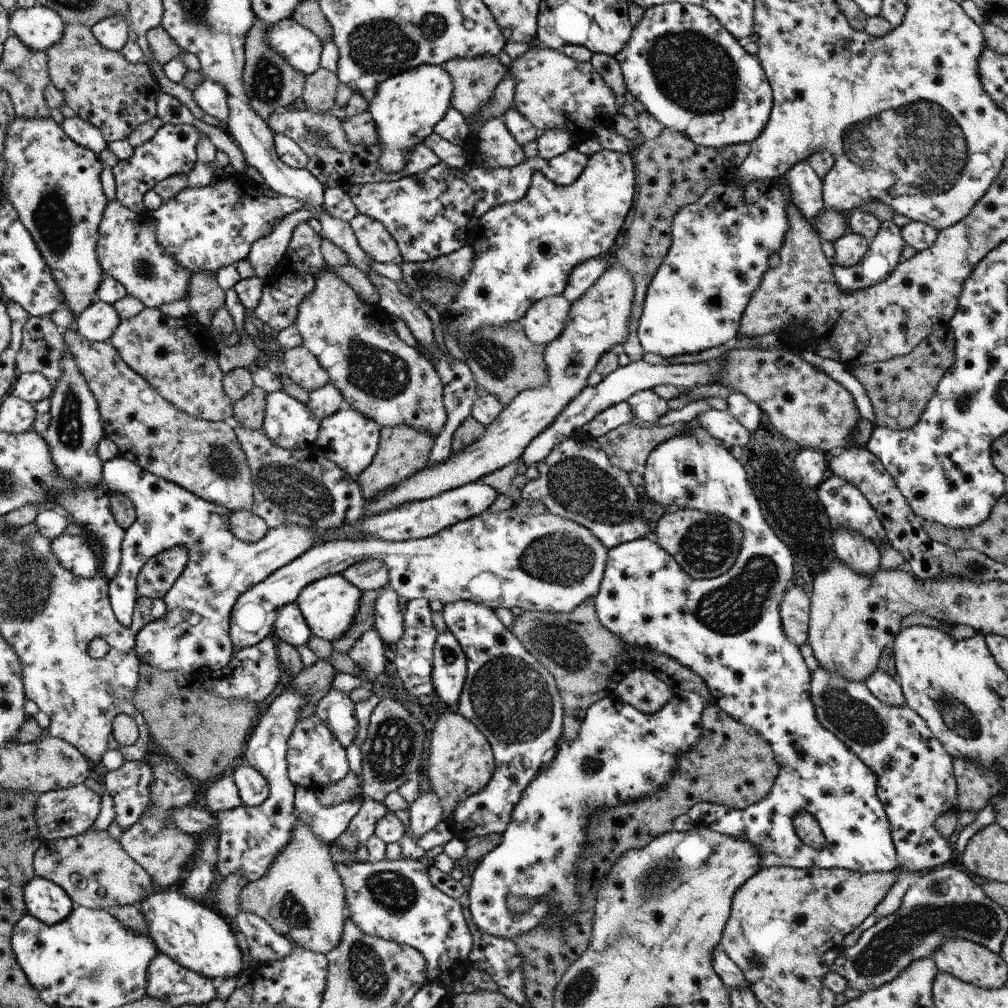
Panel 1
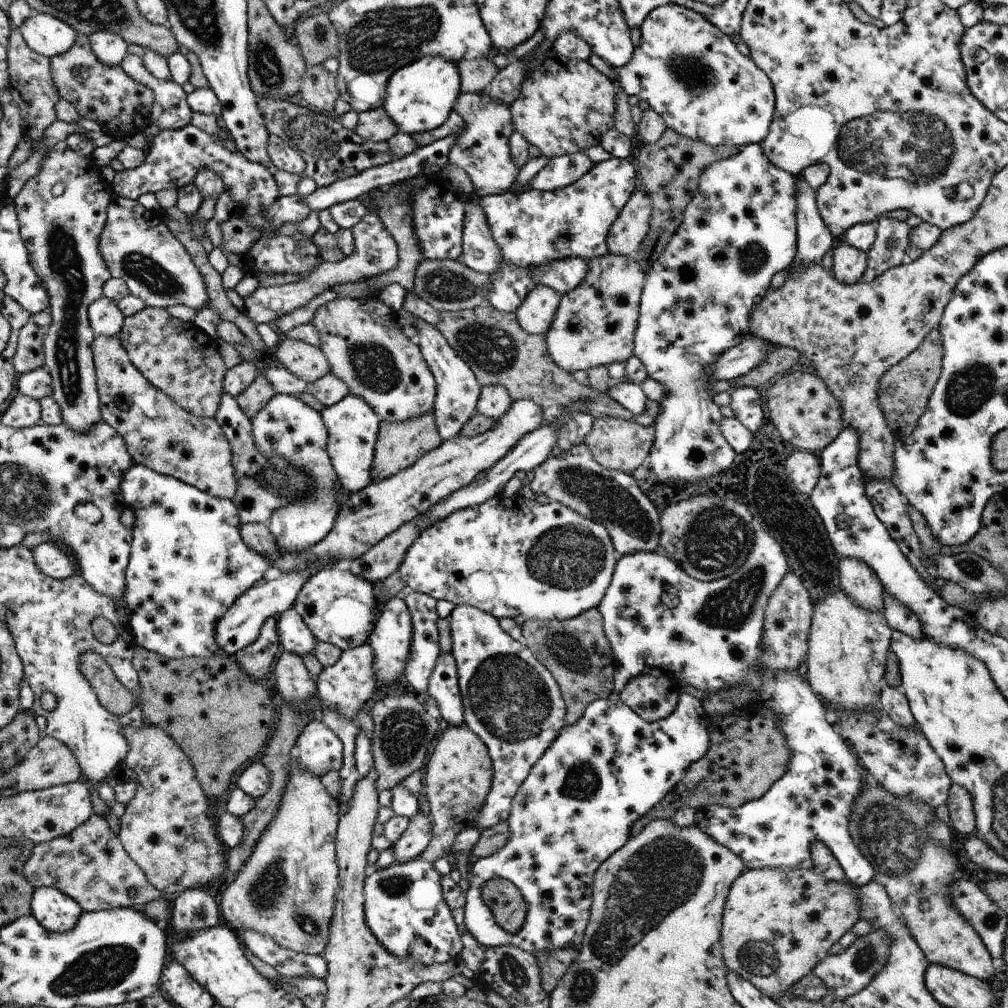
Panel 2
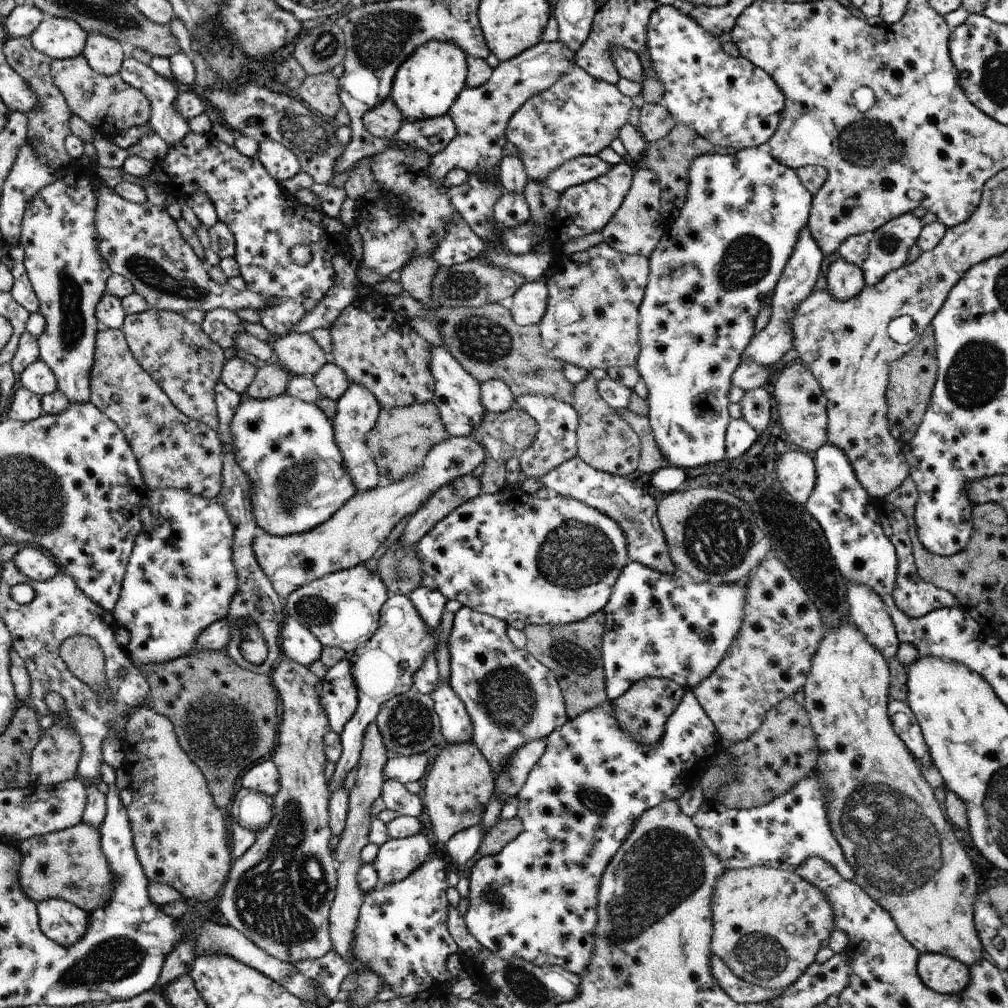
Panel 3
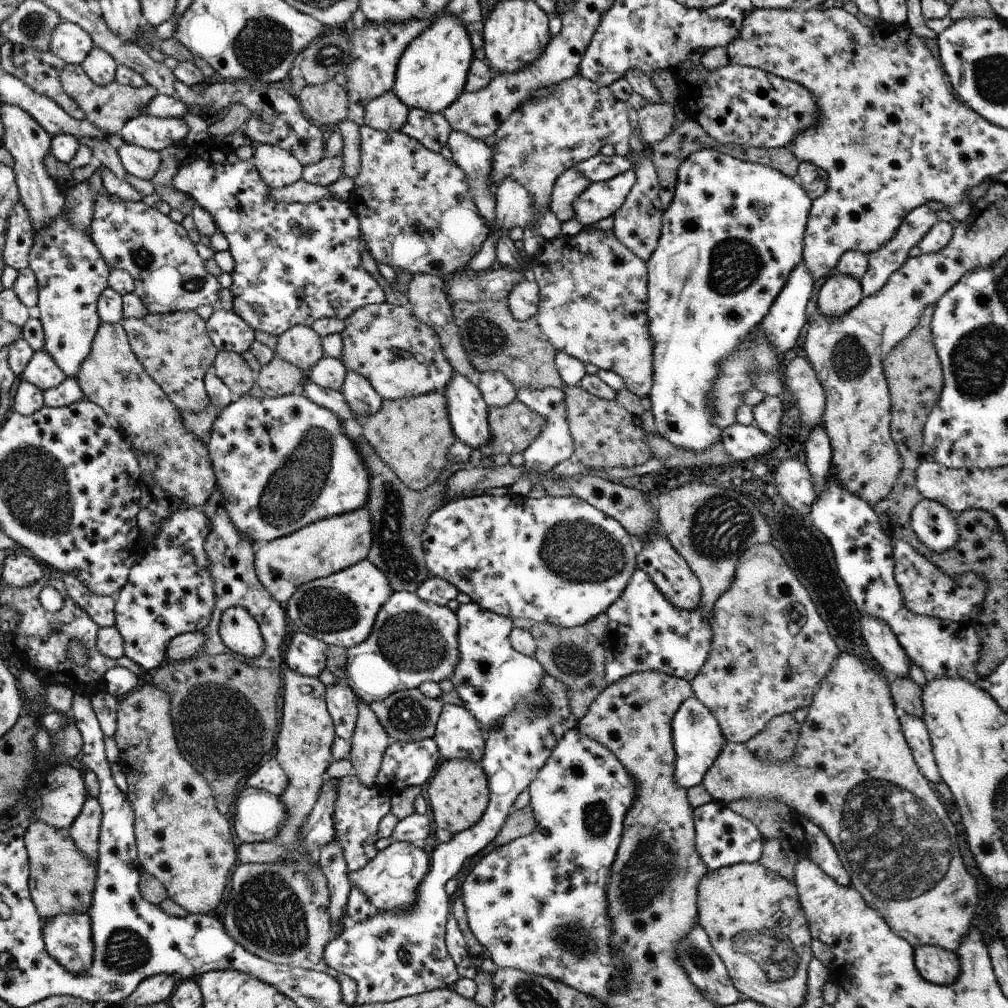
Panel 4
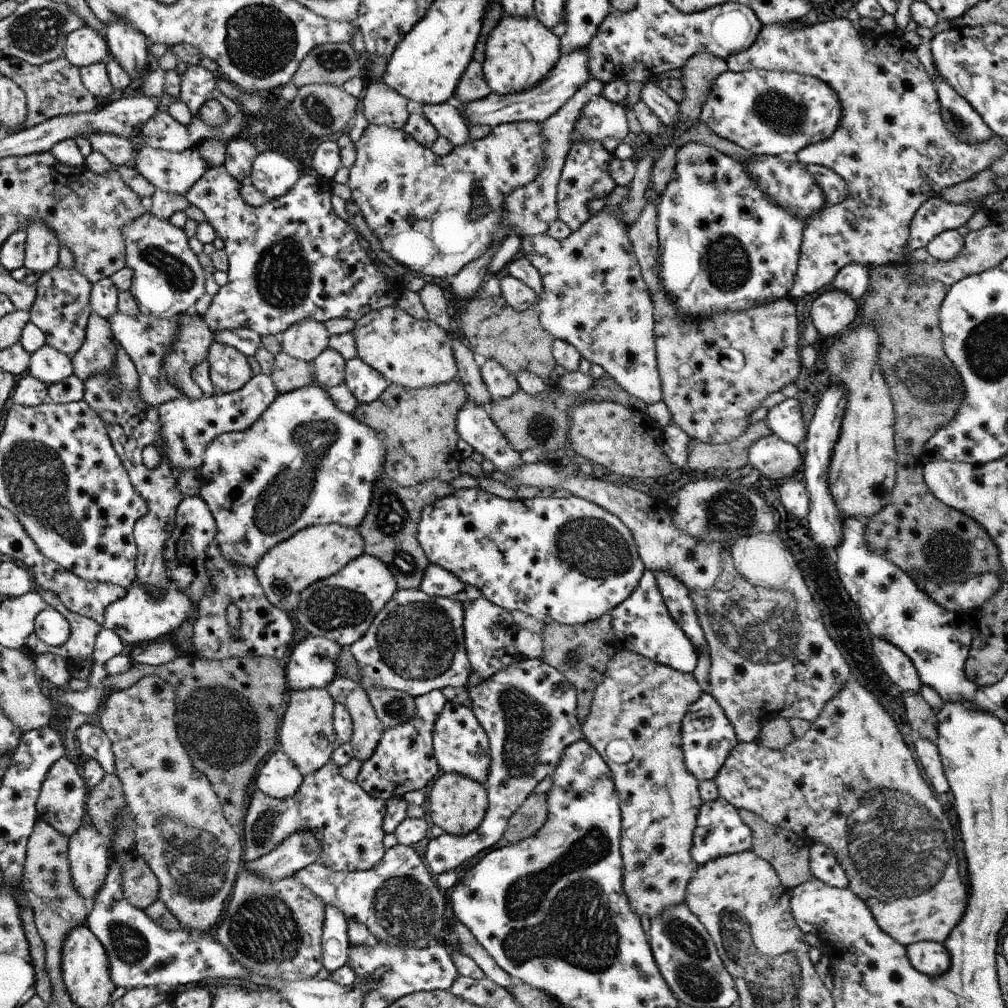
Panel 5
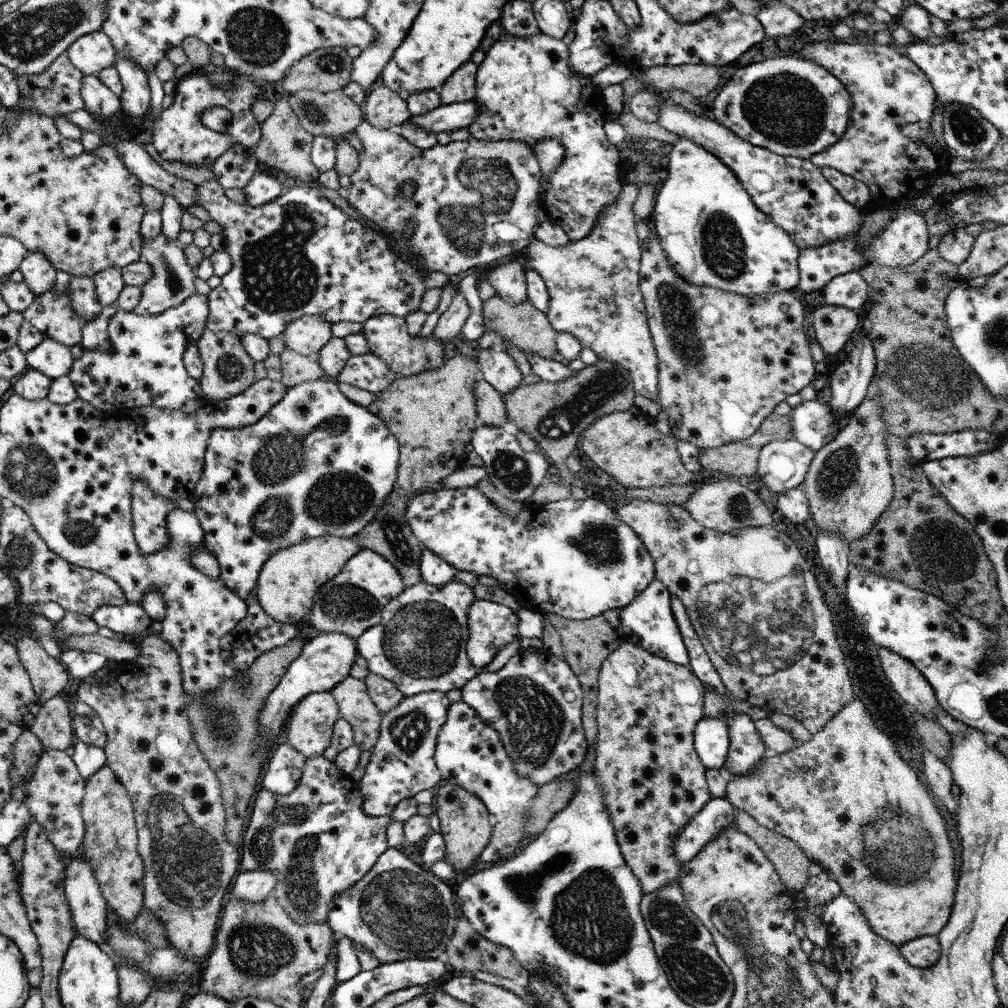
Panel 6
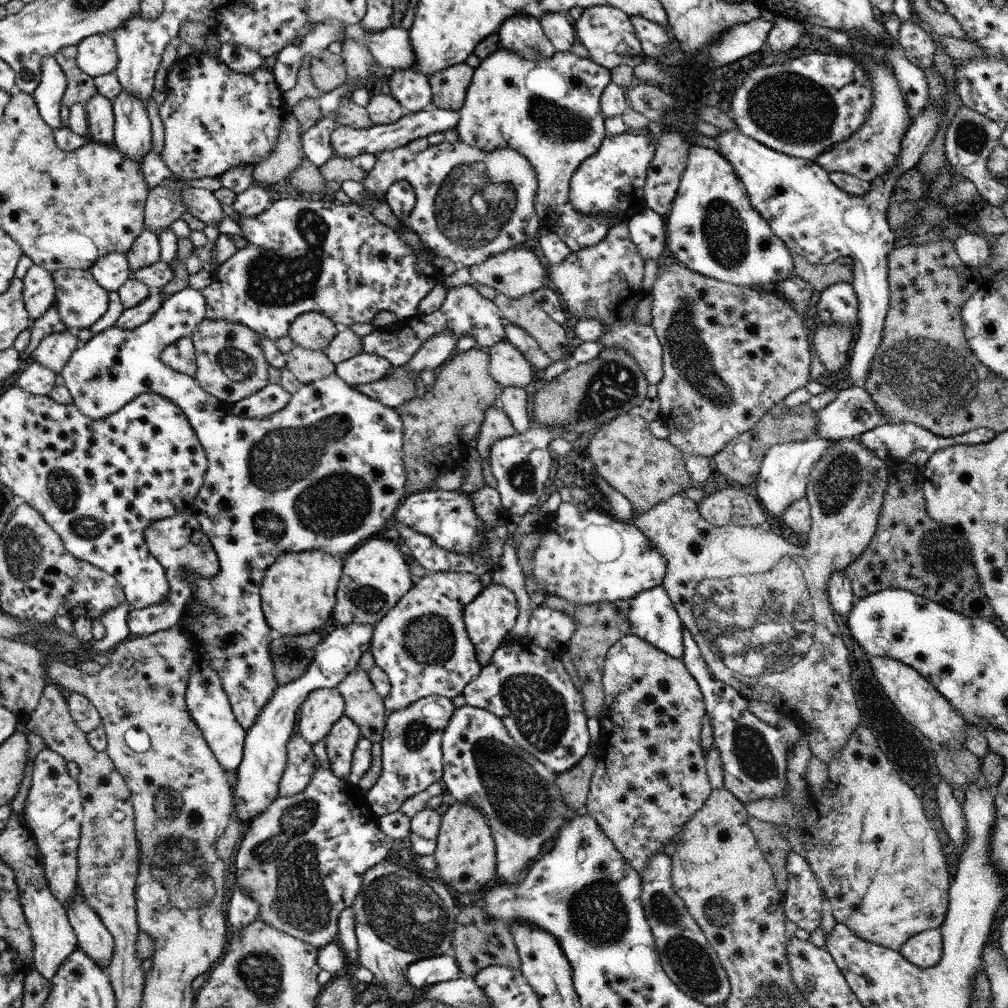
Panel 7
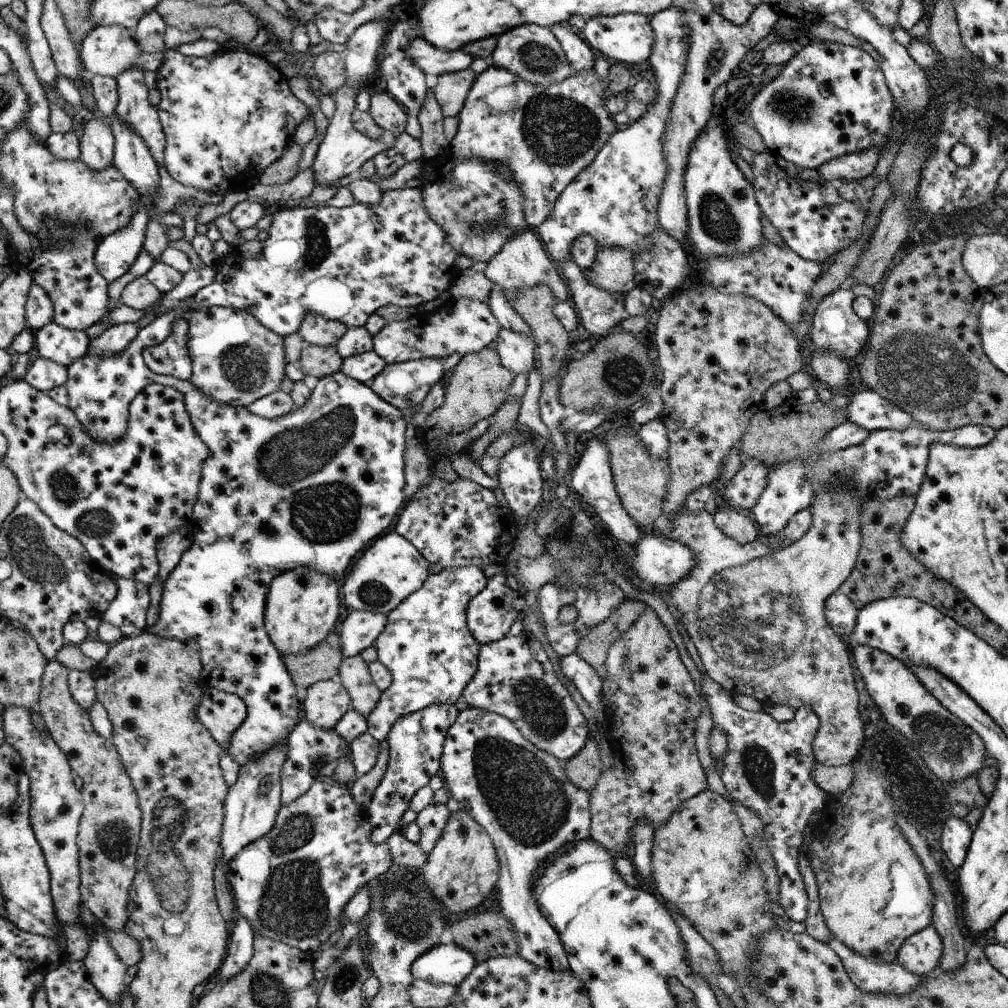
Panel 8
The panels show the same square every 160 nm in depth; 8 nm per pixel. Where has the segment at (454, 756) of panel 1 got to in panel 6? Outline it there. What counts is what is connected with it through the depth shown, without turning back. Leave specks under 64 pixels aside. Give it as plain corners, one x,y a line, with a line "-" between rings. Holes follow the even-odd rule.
445,782
437,788
433,801
433,813
440,820
441,834
447,840
447,857
445,862
454,870
466,870
474,864
476,858
482,857
483,851
491,843
494,833
493,821
486,804
478,795
470,790
455,786
454,783

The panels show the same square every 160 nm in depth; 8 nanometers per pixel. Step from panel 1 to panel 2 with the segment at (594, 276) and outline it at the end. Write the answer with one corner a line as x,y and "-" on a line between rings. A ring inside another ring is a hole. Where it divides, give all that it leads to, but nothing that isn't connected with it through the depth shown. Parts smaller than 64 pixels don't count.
566,257
546,263
543,269
534,272
535,281
552,287
561,295
575,289
588,270
587,260
580,257

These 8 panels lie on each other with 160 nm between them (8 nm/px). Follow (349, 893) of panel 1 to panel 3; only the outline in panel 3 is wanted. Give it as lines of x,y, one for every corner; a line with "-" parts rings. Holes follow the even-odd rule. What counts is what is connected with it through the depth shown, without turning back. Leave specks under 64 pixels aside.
438,855
434,856
428,862
419,866
414,873
407,876
403,881
391,885
378,885
378,888
366,893
366,900
363,902
358,918
356,928
353,964
356,967
363,967
369,971
374,971
386,983
389,988
398,997
405,997
414,992
410,988
412,976
418,980
426,982
424,986
416,986
416,992
425,992
430,988
428,984
432,982
445,982
451,979
447,969
447,962
450,960
450,954
459,952
454,936
450,928
446,928
446,914
450,912
448,900
446,900
446,890
449,884
446,884
446,866
438,860

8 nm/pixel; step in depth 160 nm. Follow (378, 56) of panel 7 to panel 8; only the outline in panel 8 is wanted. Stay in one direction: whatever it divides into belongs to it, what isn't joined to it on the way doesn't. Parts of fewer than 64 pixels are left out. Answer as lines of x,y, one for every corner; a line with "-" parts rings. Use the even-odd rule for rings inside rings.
420,36
410,40
410,44
404,48
404,54
422,72
437,77
440,74
465,70
470,67
474,60
470,54
463,50
448,52
448,50
434,47

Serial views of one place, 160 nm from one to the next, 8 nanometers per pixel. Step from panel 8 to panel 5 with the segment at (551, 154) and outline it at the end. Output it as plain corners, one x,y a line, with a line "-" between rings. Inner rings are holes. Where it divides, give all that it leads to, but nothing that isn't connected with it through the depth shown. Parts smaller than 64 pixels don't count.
505,15
490,37
484,40
486,59
483,72
491,93
513,94
539,86
559,63
560,40
538,18
-
580,138
571,146
557,185
557,210
558,219
568,224
572,232
579,230
591,218
590,204
596,198
610,197
615,191
618,184
612,179
610,172
613,155
601,142
594,140

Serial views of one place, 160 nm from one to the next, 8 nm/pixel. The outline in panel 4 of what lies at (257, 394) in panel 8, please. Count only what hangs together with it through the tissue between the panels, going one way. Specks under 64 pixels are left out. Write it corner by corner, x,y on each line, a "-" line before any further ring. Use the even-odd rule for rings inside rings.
219,351
212,369
227,383
234,398
242,397
254,386
254,372
236,351

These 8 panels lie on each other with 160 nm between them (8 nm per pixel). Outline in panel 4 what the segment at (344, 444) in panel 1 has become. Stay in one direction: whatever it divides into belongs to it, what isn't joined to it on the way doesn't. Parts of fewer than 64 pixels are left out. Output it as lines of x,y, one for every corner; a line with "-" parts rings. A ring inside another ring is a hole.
347,368
341,393
346,397
354,418
376,414
383,406
383,397
361,374

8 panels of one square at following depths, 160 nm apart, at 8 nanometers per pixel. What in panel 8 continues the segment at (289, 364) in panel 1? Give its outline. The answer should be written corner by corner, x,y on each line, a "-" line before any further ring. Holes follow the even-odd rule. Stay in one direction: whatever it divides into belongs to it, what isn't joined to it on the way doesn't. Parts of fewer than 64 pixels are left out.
309,313
298,334
304,344
316,346
334,346
347,333
347,327
342,322
326,319
315,313

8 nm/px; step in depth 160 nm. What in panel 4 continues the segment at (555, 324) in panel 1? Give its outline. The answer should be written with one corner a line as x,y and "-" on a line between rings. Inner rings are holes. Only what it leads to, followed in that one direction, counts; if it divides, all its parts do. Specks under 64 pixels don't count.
532,277
524,278
516,283
508,293
506,303
511,313
520,321
534,317
539,312
541,292

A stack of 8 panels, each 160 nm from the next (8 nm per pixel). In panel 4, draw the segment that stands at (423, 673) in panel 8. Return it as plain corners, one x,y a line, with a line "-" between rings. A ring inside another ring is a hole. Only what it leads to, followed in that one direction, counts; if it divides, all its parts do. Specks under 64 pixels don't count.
408,591
392,593
378,612
372,634
366,641
347,649
346,684
358,699
366,704
384,700
393,692
418,689
423,682
442,682
450,678
459,664
459,619
448,605
426,602
419,595

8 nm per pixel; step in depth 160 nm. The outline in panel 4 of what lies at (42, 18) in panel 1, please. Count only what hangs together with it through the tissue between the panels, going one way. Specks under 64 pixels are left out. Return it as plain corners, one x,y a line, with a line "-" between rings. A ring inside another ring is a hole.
67,21
55,28
49,50
70,65
80,65
95,47
95,41
87,30

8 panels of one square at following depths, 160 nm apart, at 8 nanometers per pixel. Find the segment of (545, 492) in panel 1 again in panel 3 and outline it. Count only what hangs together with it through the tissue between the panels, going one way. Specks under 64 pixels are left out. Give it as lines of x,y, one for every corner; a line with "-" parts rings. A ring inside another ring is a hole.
578,456
560,463
541,478
544,487
552,494
578,499
615,519
627,535
627,549
630,551
627,555
630,560
662,574
678,576
679,572
671,559
669,546
657,517
656,500
640,486
636,486
634,481
598,470

